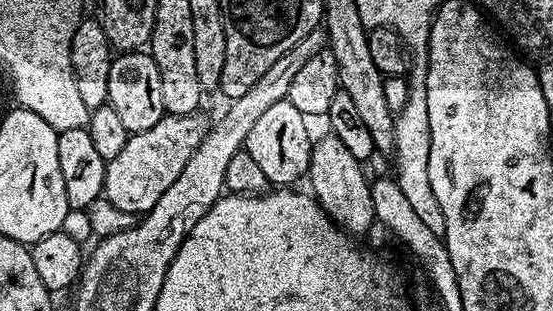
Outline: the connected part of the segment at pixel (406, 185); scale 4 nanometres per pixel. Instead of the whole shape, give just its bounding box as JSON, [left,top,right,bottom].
[394,68,446,238]

